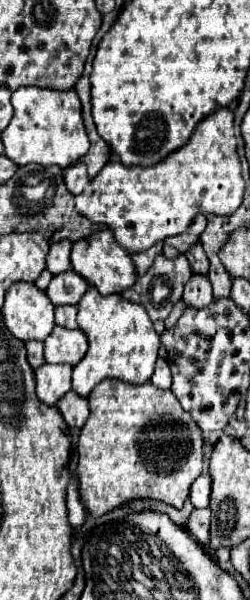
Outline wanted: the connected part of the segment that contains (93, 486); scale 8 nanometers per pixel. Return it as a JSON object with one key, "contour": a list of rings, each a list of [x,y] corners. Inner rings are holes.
{"contour":[[[100,381],[88,397],[90,415],[78,437],[78,491],[86,513],[98,517],[134,499],[156,499],[176,509],[188,499],[192,481],[204,471],[202,431],[194,419],[178,405],[172,391],[160,391],[152,383],[126,385],[122,381]]]}

